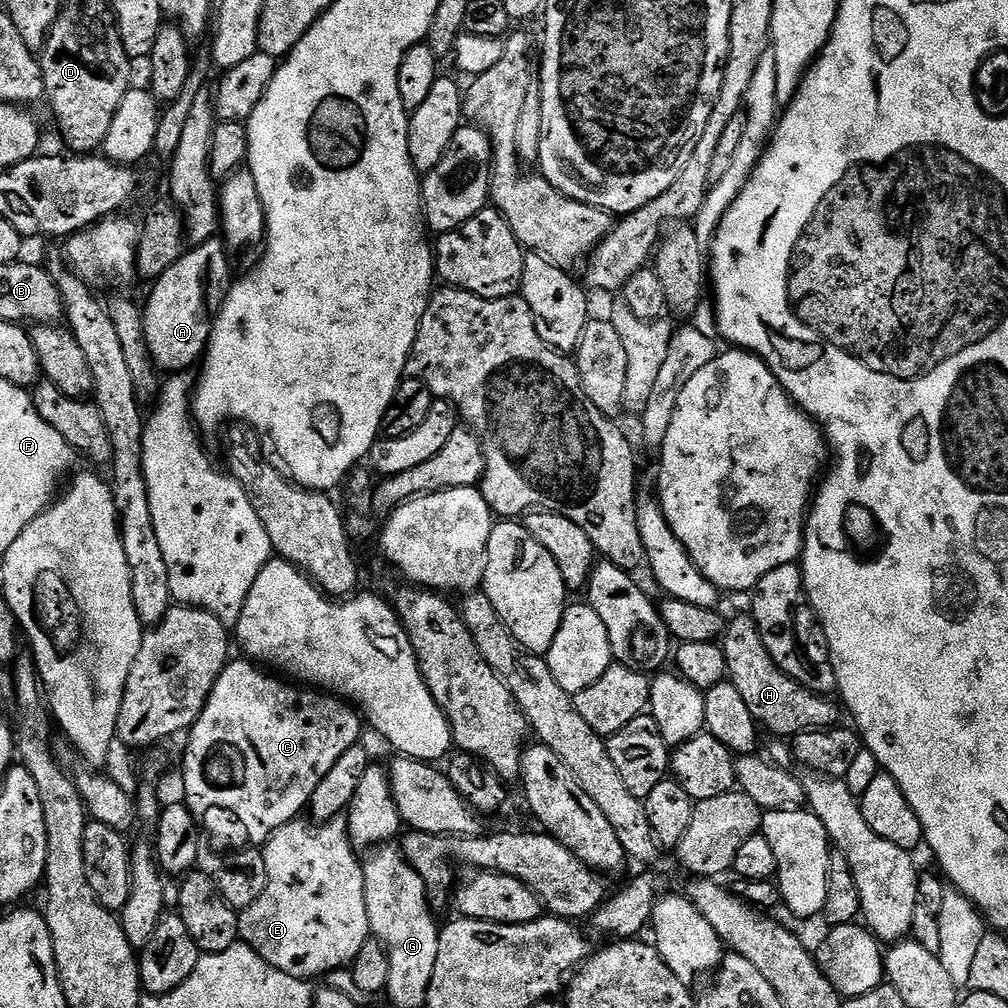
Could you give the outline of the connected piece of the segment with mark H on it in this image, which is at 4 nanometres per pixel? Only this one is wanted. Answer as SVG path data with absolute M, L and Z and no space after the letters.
M744 614L727 621L722 635L722 647L728 659L727 679L742 693L742 699L750 714L754 714L757 724L767 731L769 728L773 737L791 738L800 732L809 732L815 728L835 728L841 723L841 709L836 709L831 699L806 690L806 686L794 682L794 678L785 674L774 662L774 658L770 658L766 642L762 642L762 634L751 615Z

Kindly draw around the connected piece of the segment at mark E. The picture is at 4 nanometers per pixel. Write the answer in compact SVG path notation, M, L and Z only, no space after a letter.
M335 816L334 819L323 822L309 822L307 819L305 820L304 818L291 820L286 826L274 830L274 834L264 841L262 851L266 858L266 878L268 879L266 882L266 894L262 894L262 898L258 898L258 902L254 902L254 906L243 909L239 913L239 918L240 940L243 943L249 944L258 955L266 958L266 962L270 962L270 966L282 970L282 974L290 974L299 980L312 982L315 981L315 976L320 976L320 978L327 977L329 972L339 968L348 968L355 962L362 950L362 946L370 938L370 918L366 918L364 866L361 857L356 857L359 856L358 850L353 846L352 839L348 833L347 819L344 816Z

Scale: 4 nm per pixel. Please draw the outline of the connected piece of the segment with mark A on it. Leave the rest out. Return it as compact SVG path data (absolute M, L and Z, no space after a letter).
M223 239L207 240L205 244L189 247L166 274L159 276L151 285L152 293L148 296L148 305L143 305L145 338L149 346L149 354L156 368L164 374L175 374L195 369L208 351L208 339L212 333L212 322L220 313L228 290L234 283L234 265L224 247Z

